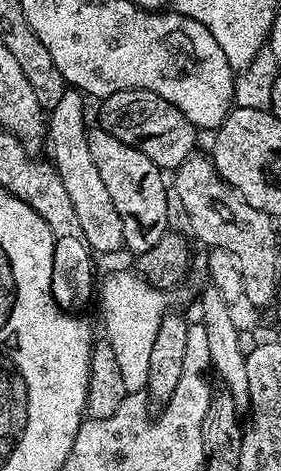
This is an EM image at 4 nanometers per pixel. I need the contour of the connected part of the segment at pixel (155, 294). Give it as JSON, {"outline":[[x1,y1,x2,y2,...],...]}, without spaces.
{"outline":[[131,268,128,269,120,269,117,273,110,274,105,281,103,278,98,289,98,301,100,297,100,309,104,312,103,336,110,343,110,347,114,347,114,356,118,359,126,391,130,394,141,392,148,384,150,347,154,347,154,335,158,335,158,323,162,323,170,305,164,298,167,297,165,290,157,289,145,281,139,273]]}

